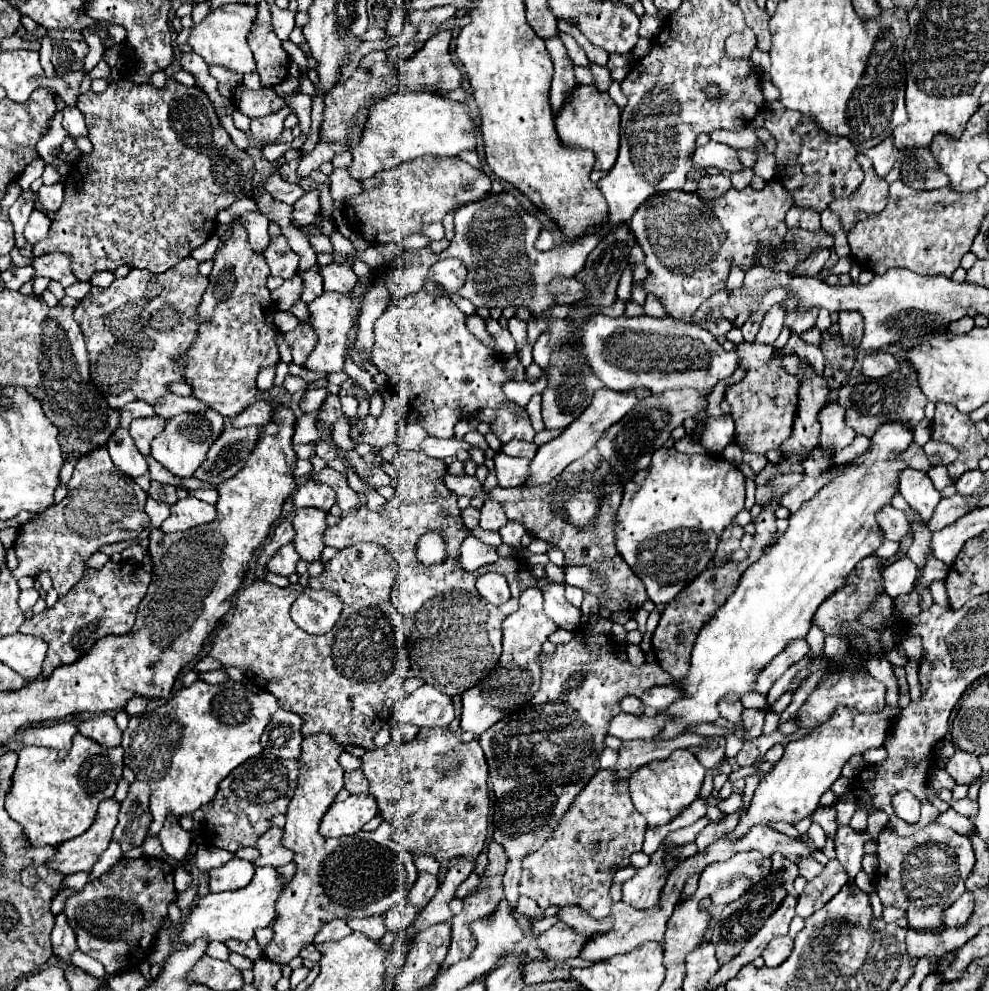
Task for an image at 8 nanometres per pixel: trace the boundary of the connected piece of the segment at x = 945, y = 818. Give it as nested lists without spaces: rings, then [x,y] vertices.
[[[948,809],[948,811],[940,813],[936,823],[942,823],[942,825],[946,825],[946,827],[950,827],[956,833],[962,833],[962,835],[968,835],[972,831],[972,821],[968,817],[964,817],[964,815],[956,813],[954,809]]]

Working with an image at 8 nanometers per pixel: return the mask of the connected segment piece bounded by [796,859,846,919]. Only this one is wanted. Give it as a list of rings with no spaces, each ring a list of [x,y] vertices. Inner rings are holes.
[[[834,859],[830,861],[824,871],[808,881],[808,885],[804,887],[800,899],[798,899],[798,905],[796,905],[796,915],[800,917],[810,917],[814,911],[822,909],[846,883],[846,871],[844,867]]]

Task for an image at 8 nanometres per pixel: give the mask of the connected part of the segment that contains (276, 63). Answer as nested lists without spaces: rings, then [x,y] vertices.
[[[260,3],[256,25],[252,27],[248,37],[262,87],[274,87],[276,83],[284,81],[288,77],[288,65],[290,65],[290,57],[284,51],[282,41],[276,37],[268,17],[270,17],[270,7],[266,3]]]

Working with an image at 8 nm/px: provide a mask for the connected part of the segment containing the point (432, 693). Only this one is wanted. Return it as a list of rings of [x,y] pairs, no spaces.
[[[422,685],[394,705],[390,723],[410,723],[416,727],[448,727],[454,721],[452,699],[432,685]]]

